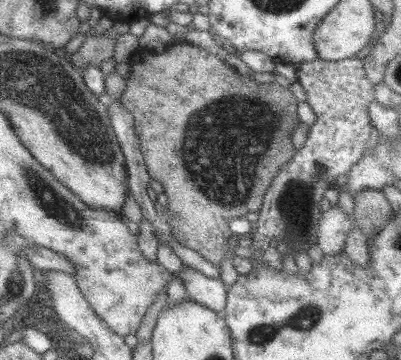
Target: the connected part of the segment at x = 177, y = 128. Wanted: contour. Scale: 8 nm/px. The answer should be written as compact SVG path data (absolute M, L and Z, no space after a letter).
M180 41L171 46L163 53L141 50L130 61L132 74L128 78L128 86L121 99L122 104L134 115L136 132L141 141L142 152L148 165L151 177L159 181L165 188L168 197L169 218L167 222L171 226L171 234L179 243L195 249L205 260L213 265L220 264L223 256L231 254L234 257L234 249L238 245L245 245L245 240L239 235L233 235L228 230L228 221L232 217L245 216L247 212L257 212L262 207L263 196L271 185L272 177L276 174L279 166L282 166L293 155L294 149L289 136L294 126L299 122L296 116L296 97L279 84L258 83L251 80L247 75L242 76L233 68L221 62L217 56L208 53L205 49L197 47L186 41Z

